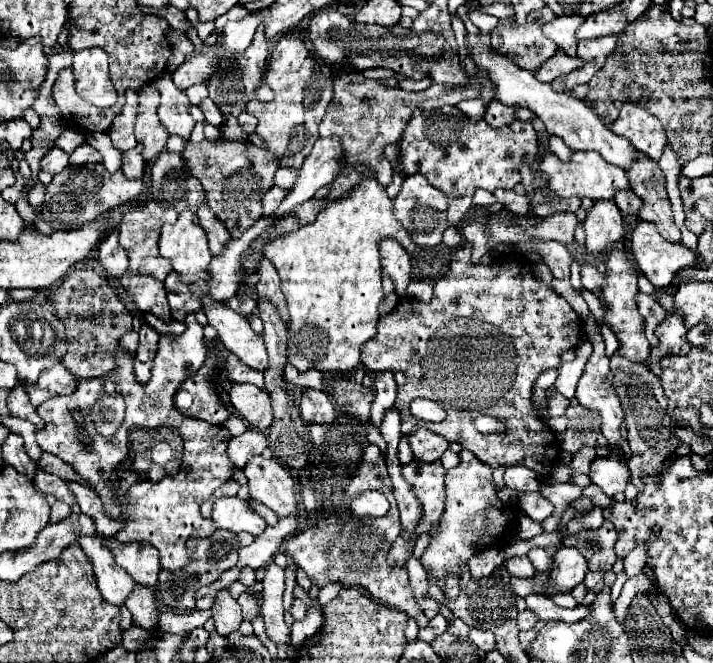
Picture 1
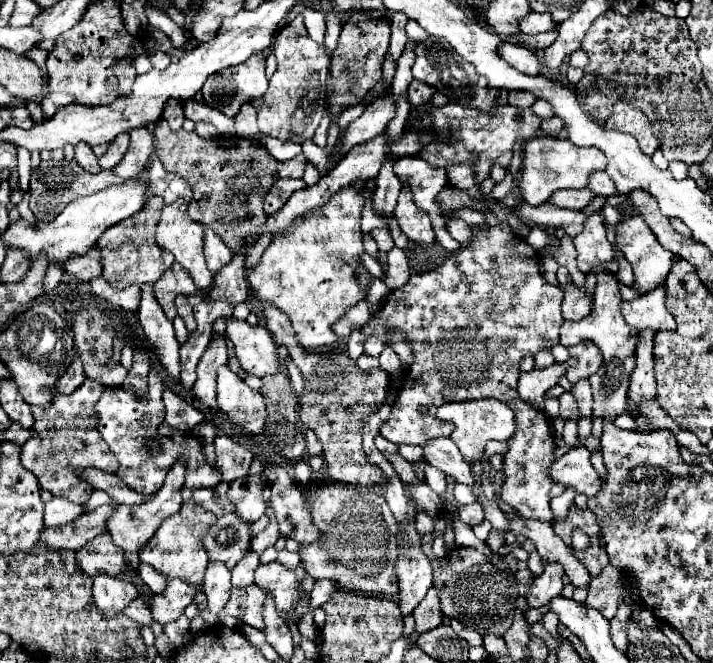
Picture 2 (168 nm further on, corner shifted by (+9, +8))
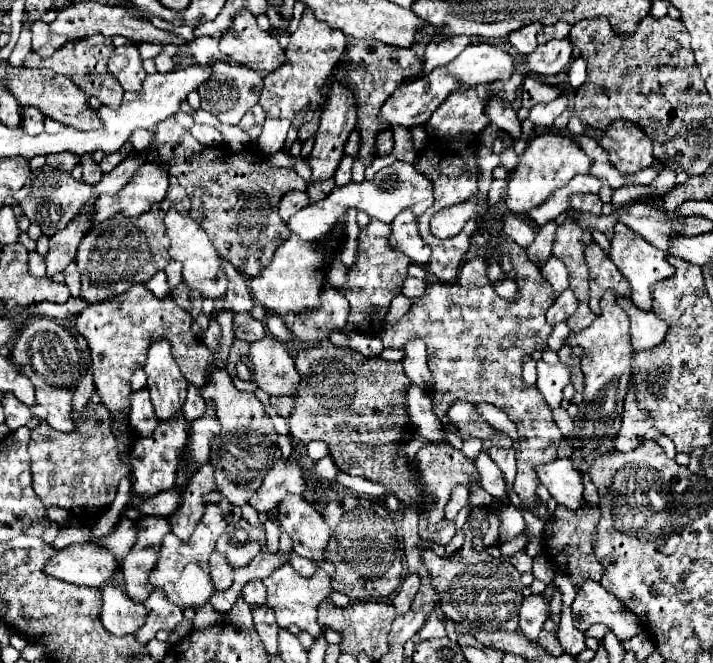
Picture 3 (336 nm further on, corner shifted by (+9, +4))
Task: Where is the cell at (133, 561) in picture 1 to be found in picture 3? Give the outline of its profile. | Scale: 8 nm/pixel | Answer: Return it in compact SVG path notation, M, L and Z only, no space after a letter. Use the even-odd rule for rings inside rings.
M96 542L70 544L68 548L58 550L56 556L44 566L44 572L58 580L94 588L100 588L106 580L110 580L116 570L116 556Z

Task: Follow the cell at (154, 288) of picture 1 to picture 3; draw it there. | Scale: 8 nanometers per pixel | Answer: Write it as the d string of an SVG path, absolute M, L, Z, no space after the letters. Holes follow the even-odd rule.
M154 340L150 344L144 372L148 376L148 388L156 416L160 420L172 418L182 410L188 382L172 358L168 340Z

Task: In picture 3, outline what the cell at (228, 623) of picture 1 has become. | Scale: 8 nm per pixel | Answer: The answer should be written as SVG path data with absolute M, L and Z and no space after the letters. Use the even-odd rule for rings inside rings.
M218 552L210 556L210 578L218 592L224 592L232 586L232 566Z

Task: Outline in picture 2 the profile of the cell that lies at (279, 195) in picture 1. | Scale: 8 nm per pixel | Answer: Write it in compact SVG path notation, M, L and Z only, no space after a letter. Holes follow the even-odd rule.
M292 178L278 180L278 182L270 188L268 196L264 198L264 210L266 210L266 214L268 214L268 216L276 214L276 212L288 202L288 198L290 198L296 190L302 190L304 186L306 186L304 180L292 180Z

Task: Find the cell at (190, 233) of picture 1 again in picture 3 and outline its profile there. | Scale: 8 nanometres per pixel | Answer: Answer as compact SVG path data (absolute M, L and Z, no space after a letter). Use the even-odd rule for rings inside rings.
M170 208L166 212L164 224L166 224L166 236L170 238L170 250L168 250L168 254L174 260L182 262L184 282L190 288L200 290L204 298L210 298L210 300L222 298L224 292L226 292L226 276L220 270L220 256L218 256L216 248L212 246L212 242L208 240L208 236L202 230L202 226L198 222L194 222L188 214L182 214L182 212L174 210L174 208Z

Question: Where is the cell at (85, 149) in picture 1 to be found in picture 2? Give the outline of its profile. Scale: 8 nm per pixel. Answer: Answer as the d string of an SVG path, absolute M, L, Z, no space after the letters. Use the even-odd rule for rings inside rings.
M78 144L76 146L76 162L90 174L98 174L102 168L98 166L98 160L92 152L92 148L88 148L88 144Z

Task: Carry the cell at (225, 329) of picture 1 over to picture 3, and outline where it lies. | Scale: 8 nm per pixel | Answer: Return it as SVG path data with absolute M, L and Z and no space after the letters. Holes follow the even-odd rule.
M264 336L256 342L250 342L248 362L250 364L236 366L240 380L254 382L270 396L296 394L300 374L296 372L294 360L284 342L276 340L274 336Z

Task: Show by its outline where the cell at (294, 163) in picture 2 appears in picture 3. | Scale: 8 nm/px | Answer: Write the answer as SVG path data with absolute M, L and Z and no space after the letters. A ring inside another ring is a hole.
M174 118L158 124L156 154L160 164L186 188L192 200L190 216L208 232L218 254L230 260L238 272L258 276L274 250L290 236L284 220L278 216L280 196L288 188L296 188L296 184L304 190L306 182L292 168L274 168L270 162L252 156L254 152L232 152L198 142L190 144L190 132L182 130Z

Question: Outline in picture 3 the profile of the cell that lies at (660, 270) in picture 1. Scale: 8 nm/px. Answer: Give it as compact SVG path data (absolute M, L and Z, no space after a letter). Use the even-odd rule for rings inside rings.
M622 222L616 224L614 228L614 236L612 236L612 252L610 252L612 262L618 266L618 270L622 272L622 276L628 280L630 284L630 300L640 308L640 310L648 310L652 308L652 292L650 286L658 280L664 280L668 276L674 276L674 266L668 264L668 256L666 252L662 252L660 248L648 244L642 236L638 236L636 232L632 232L628 226L624 226Z

